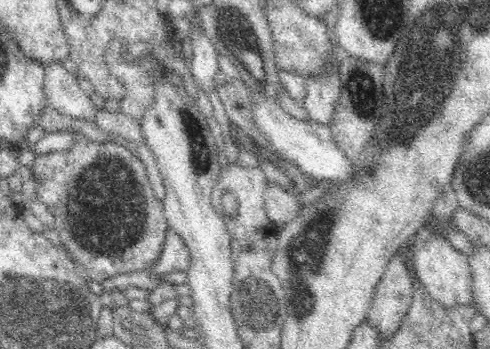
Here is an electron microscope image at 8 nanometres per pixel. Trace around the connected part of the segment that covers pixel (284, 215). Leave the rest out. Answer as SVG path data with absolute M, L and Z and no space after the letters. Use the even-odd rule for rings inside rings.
M267 182L263 194L263 209L267 219L274 226L281 226L293 220L298 214L299 206L294 200L294 195L273 182Z

